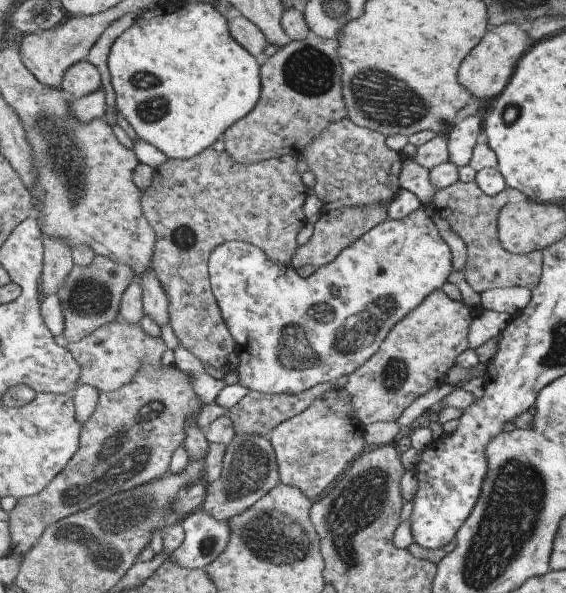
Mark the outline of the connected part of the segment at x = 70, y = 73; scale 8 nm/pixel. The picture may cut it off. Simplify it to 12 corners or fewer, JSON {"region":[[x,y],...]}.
{"region":[[86,59],[66,71],[61,88],[79,99],[101,89],[100,70]]}

